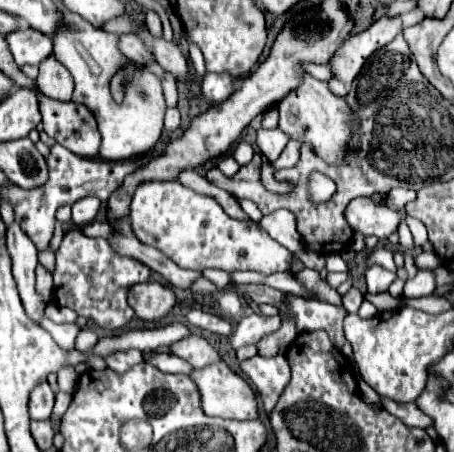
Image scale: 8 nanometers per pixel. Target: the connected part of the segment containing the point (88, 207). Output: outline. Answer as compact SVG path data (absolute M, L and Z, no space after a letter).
M82 198L82 200L78 200L74 206L72 206L72 224L74 226L86 226L86 224L90 224L94 218L96 218L96 214L98 214L98 210L100 210L100 200L98 198Z

